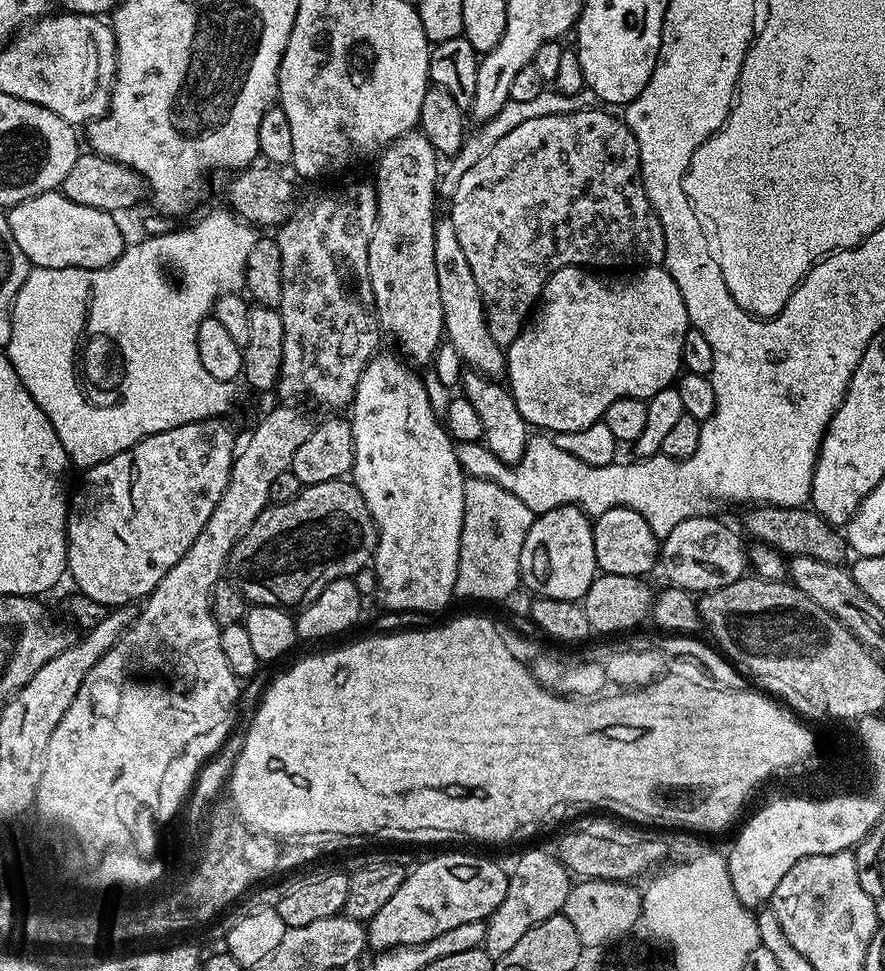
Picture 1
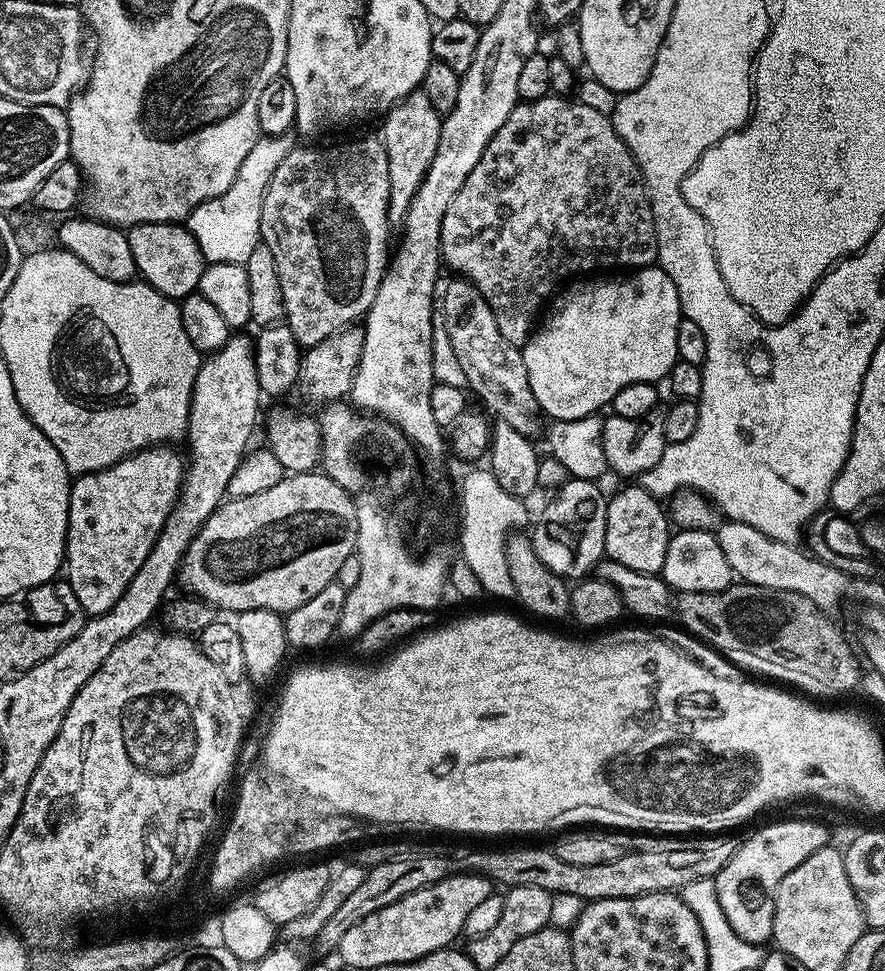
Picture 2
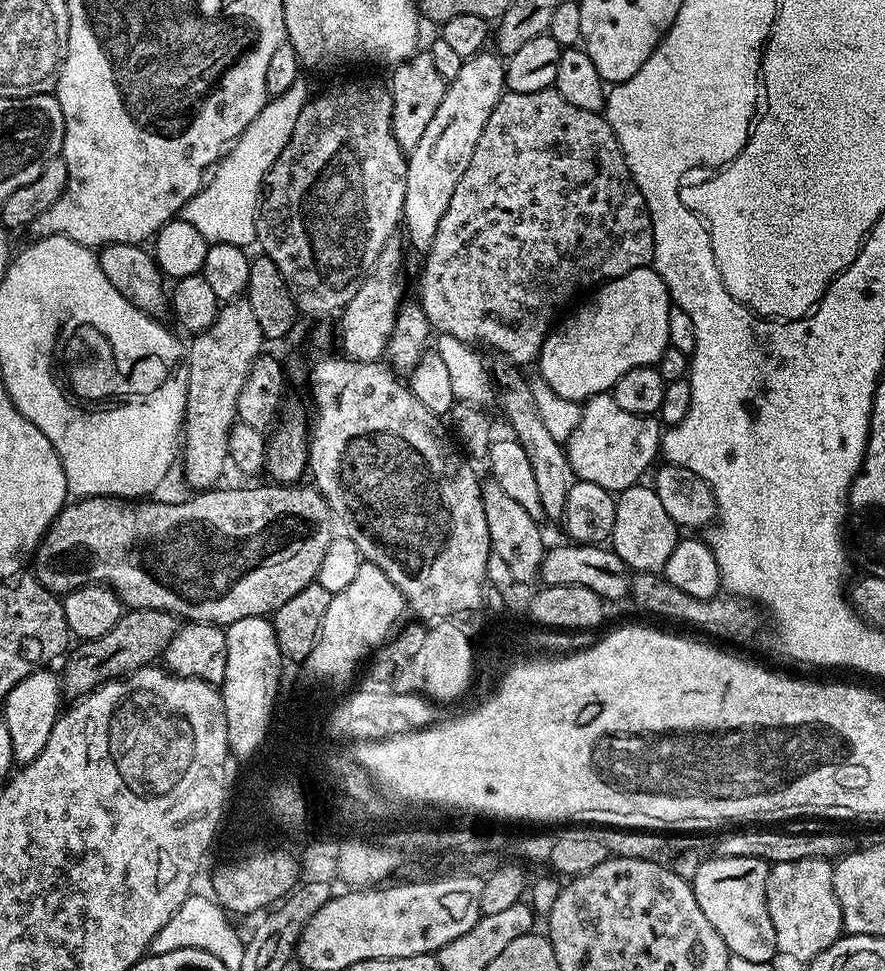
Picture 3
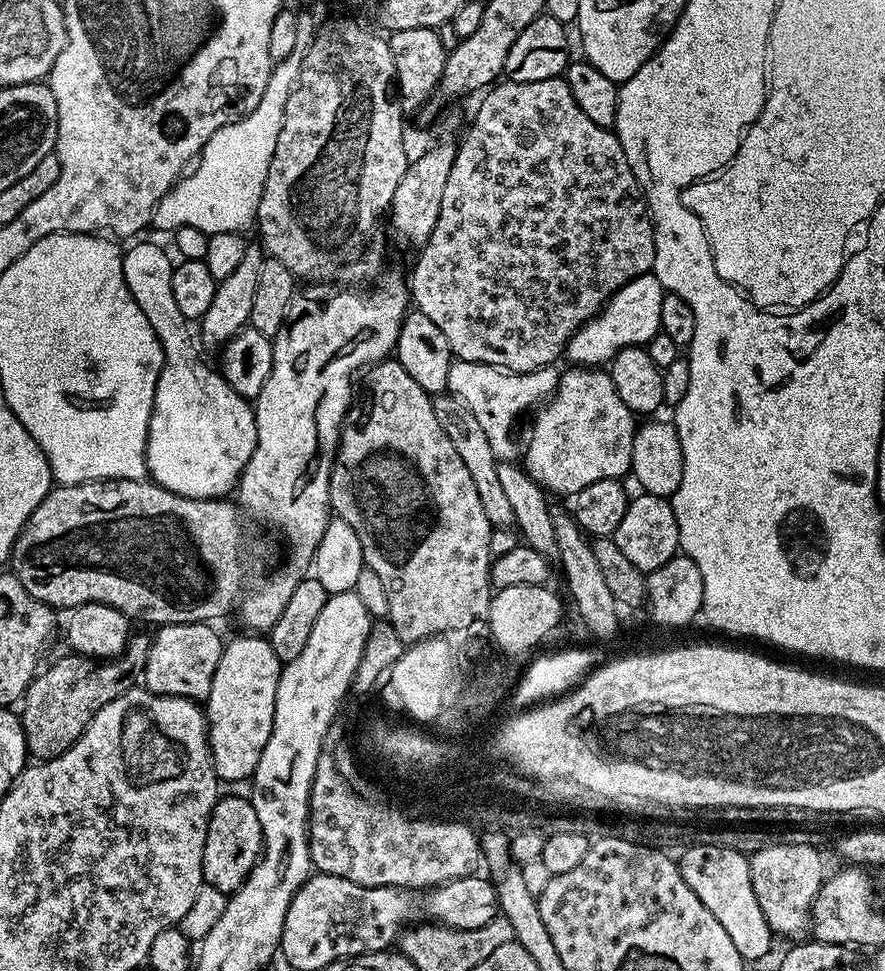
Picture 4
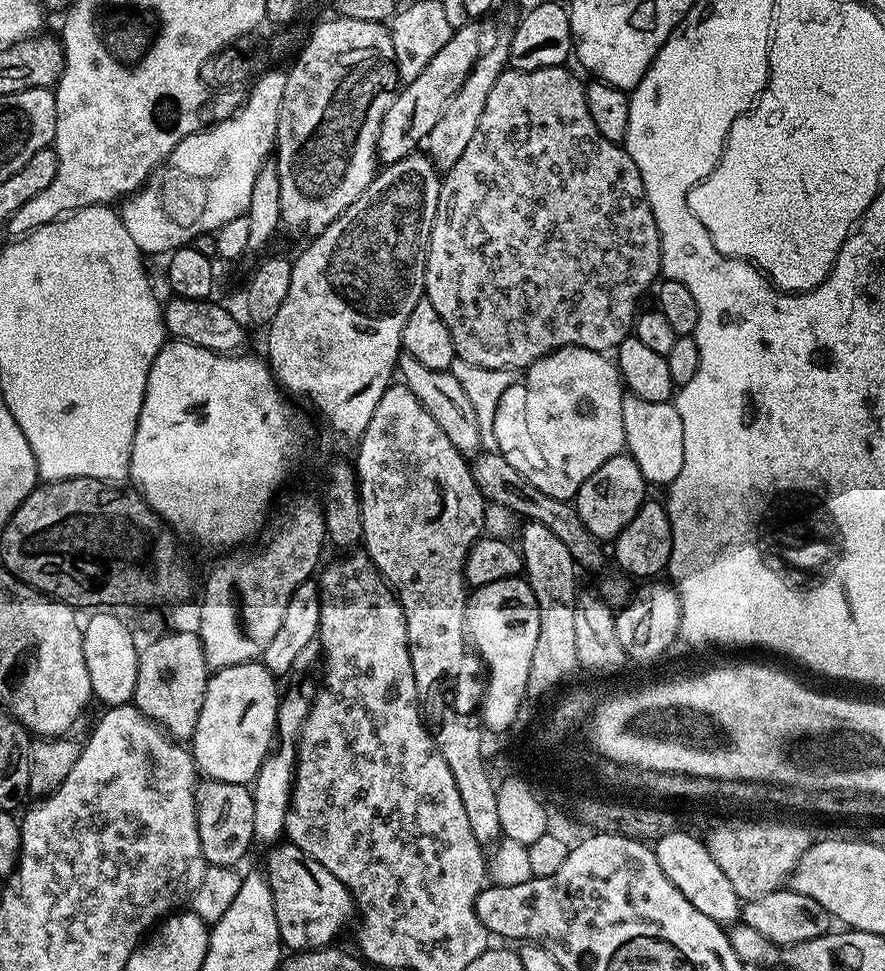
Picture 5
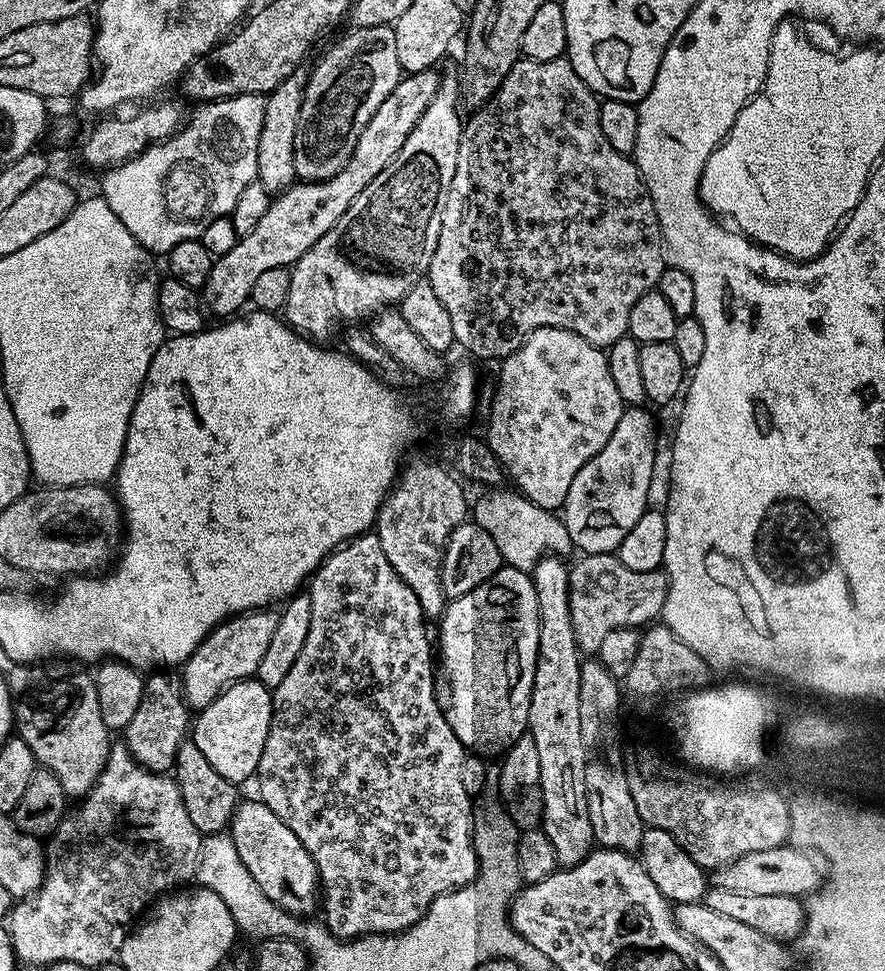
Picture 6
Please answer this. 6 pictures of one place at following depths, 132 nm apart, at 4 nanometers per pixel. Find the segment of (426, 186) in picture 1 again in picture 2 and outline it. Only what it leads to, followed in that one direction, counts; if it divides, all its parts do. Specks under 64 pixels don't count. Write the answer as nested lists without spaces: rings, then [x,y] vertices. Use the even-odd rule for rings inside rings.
[[[417,90],[388,109],[383,120],[382,139],[390,166],[388,223],[400,226],[403,225],[414,194],[418,194],[418,186],[422,186],[426,170],[430,170],[430,162],[434,162],[434,150],[438,150],[442,117],[438,114],[438,110],[434,110],[430,98],[426,98],[424,91]]]

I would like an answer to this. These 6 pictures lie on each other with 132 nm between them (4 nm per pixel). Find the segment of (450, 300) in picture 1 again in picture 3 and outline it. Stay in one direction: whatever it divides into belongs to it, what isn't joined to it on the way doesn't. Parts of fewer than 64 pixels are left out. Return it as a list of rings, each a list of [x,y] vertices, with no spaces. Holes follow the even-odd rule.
[[[516,366],[504,367],[508,368],[500,368],[494,372],[494,380],[498,385],[500,408],[504,411],[509,426],[512,427],[511,435],[520,443],[522,450],[526,450],[526,458],[530,458],[530,466],[534,470],[534,478],[538,485],[538,495],[545,517],[549,521],[551,519],[556,522],[563,521],[568,495],[574,483],[565,445],[552,438],[550,431],[546,430],[546,425],[542,422],[542,414],[535,405],[532,385],[528,380],[524,381],[524,376],[520,373],[523,371]]]

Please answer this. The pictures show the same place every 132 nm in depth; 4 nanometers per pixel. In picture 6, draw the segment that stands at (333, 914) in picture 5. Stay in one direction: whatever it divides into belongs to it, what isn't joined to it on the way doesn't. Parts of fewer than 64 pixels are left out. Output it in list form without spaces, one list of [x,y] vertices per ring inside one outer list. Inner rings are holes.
[[[259,798],[253,800],[241,799],[232,811],[230,835],[234,842],[234,850],[250,870],[251,877],[270,902],[274,902],[283,912],[292,916],[308,918],[312,911],[318,908],[318,881],[316,867],[302,842],[294,838],[294,830],[270,810]]]

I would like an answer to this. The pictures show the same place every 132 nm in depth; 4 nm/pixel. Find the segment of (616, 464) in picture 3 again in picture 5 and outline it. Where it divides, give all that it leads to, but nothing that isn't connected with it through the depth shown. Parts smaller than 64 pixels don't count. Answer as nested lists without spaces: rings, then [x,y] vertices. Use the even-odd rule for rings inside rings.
[[[570,346],[569,348],[555,348],[550,354],[538,358],[526,369],[523,376],[524,393],[521,394],[516,408],[512,408],[511,399],[505,398],[498,402],[498,410],[494,414],[494,438],[497,440],[497,452],[506,458],[506,462],[510,462],[510,466],[514,466],[514,470],[518,470],[518,474],[522,474],[522,478],[526,478],[526,482],[538,486],[538,490],[550,494],[550,498],[562,498],[569,502],[575,501],[582,482],[586,482],[586,478],[590,478],[590,474],[594,474],[594,470],[598,470],[598,466],[602,466],[602,462],[610,462],[610,458],[621,455],[625,451],[624,431],[622,430],[622,402],[626,395],[626,389],[620,378],[620,370],[603,352]]]

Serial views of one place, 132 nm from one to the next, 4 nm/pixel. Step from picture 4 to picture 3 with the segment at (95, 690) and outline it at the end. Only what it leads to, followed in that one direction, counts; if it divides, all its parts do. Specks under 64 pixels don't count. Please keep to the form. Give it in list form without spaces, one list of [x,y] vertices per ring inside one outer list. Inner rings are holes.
[[[134,608],[125,611],[118,618],[114,630],[102,634],[102,638],[77,643],[77,648],[73,647],[67,653],[63,661],[64,672],[62,671],[63,695],[72,696],[71,698],[86,696],[108,680],[118,680],[132,675],[139,668],[155,665],[163,657],[166,646],[170,646],[181,626],[181,617],[166,610]]]

